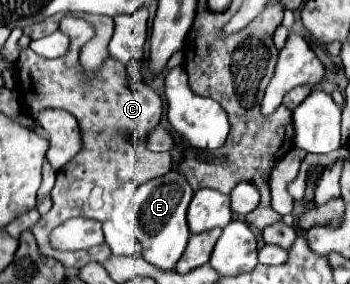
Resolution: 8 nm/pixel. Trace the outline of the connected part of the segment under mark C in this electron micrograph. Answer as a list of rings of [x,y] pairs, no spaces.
[[[66,16],[60,22],[60,30],[70,36],[68,52],[62,58],[46,60],[36,52],[32,52],[30,48],[26,48],[18,58],[16,78],[24,98],[24,110],[34,121],[35,127],[38,126],[36,122],[38,112],[45,108],[68,110],[78,120],[84,138],[84,150],[58,172],[56,186],[52,190],[54,206],[48,214],[44,214],[38,220],[32,232],[44,256],[52,256],[70,268],[82,268],[90,262],[104,264],[112,256],[110,248],[106,244],[100,244],[96,248],[74,250],[74,252],[56,250],[50,244],[50,232],[64,220],[76,216],[108,220],[108,216],[112,214],[112,192],[124,186],[132,178],[132,172],[136,172],[138,152],[134,140],[146,142],[148,134],[160,124],[162,98],[146,84],[132,88],[126,66],[122,66],[112,58],[108,58],[104,64],[104,72],[100,74],[100,84],[96,84],[96,88],[88,88],[88,84],[84,84],[84,76],[78,72],[78,54],[80,48],[94,38],[94,26],[82,18]]]

